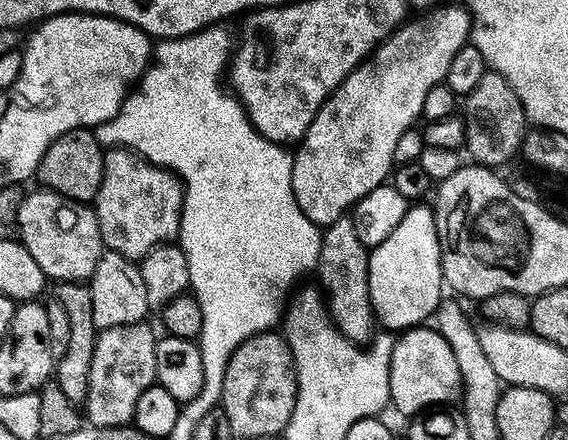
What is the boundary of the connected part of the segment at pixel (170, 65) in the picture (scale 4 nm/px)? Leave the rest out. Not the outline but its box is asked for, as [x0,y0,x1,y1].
[95,28,322,365]

